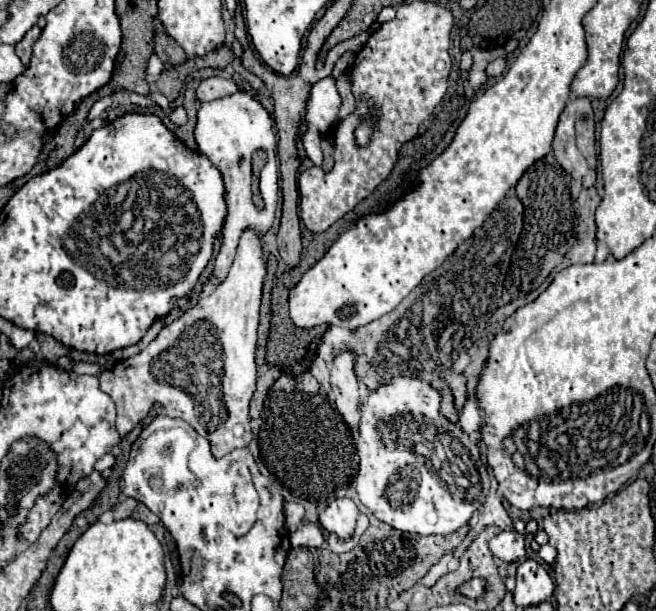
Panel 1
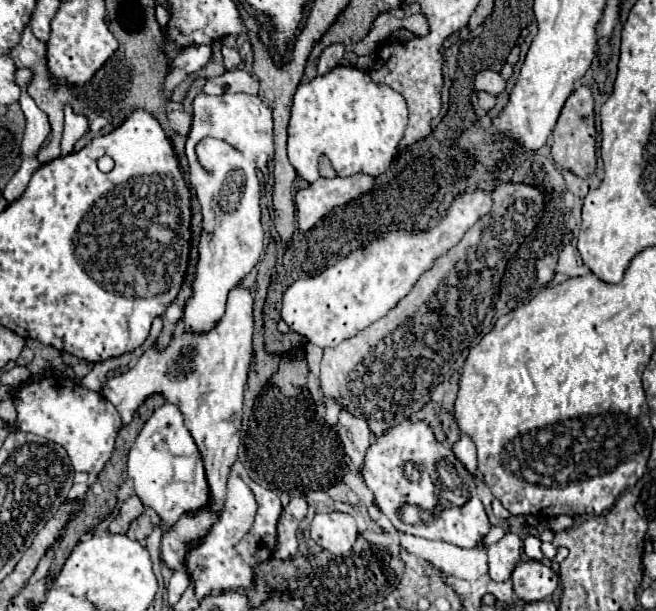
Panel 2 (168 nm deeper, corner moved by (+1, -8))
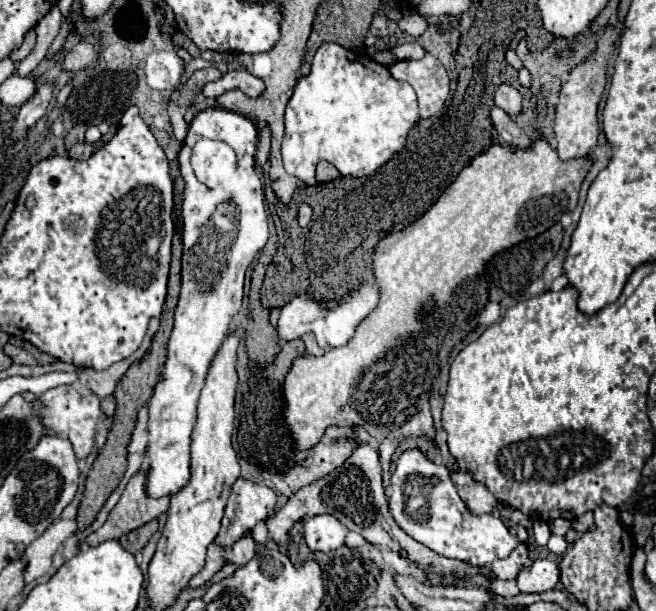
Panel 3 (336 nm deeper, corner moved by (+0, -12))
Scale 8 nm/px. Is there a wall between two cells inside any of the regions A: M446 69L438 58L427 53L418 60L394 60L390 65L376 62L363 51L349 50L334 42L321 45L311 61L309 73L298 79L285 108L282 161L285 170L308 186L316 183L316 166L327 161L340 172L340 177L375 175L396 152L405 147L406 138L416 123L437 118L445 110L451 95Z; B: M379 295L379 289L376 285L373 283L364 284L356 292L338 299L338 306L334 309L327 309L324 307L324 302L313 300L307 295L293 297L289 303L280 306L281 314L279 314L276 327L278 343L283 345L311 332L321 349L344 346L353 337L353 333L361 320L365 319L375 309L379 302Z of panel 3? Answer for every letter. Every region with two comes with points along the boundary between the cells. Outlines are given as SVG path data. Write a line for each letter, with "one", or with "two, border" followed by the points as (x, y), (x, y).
A: two, border (389, 65), (389, 72), (397, 79), (405, 81), (414, 91), (418, 116), (421, 120)
B: one

